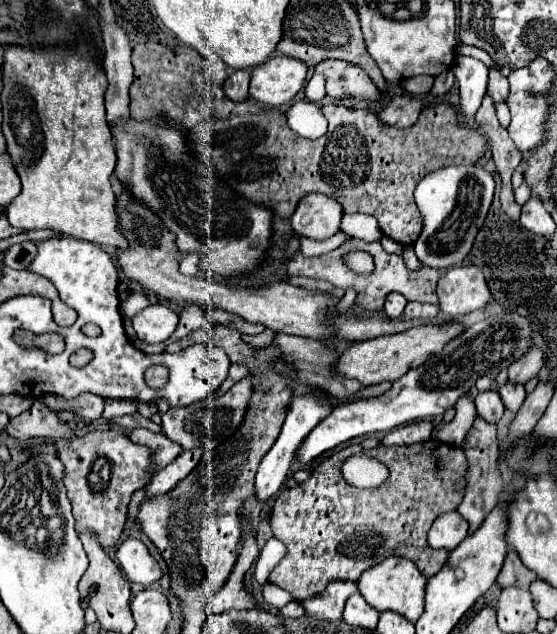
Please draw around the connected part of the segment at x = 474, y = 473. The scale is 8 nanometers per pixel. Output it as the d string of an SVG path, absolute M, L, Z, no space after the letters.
M479 415L473 421L473 427L469 429L465 441L463 441L463 451L467 455L469 467L467 467L467 489L463 495L463 501L457 507L457 513L463 515L469 521L469 531L475 531L487 513L499 503L499 495L503 491L503 477L499 471L499 439L497 439L497 427L483 421Z

